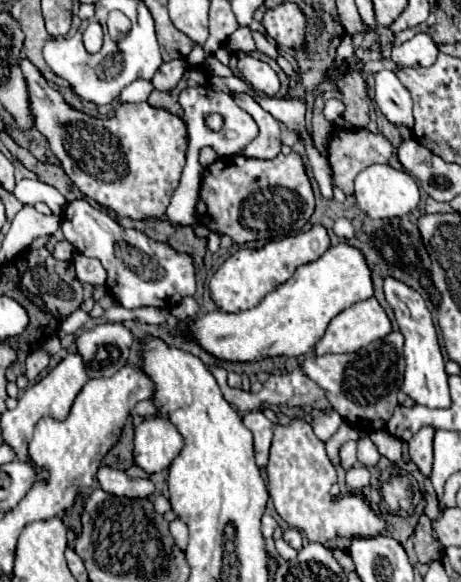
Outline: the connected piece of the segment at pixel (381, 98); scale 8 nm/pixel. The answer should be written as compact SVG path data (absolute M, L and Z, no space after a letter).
M382 69L376 75L376 105L382 115L396 125L414 125L412 117L412 97L408 89L400 83L396 73Z

